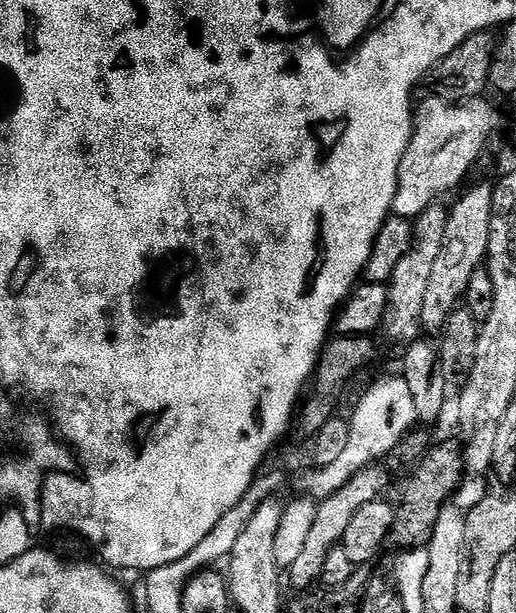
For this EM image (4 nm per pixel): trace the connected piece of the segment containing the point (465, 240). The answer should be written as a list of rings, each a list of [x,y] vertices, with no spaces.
[[[477,184],[466,196],[461,196],[453,204],[445,229],[441,232],[441,244],[436,245],[435,262],[431,266],[431,279],[427,294],[423,294],[423,314],[420,327],[429,332],[440,333],[452,312],[464,301],[469,288],[471,274],[486,263],[491,238],[491,214],[493,213],[494,185]]]

